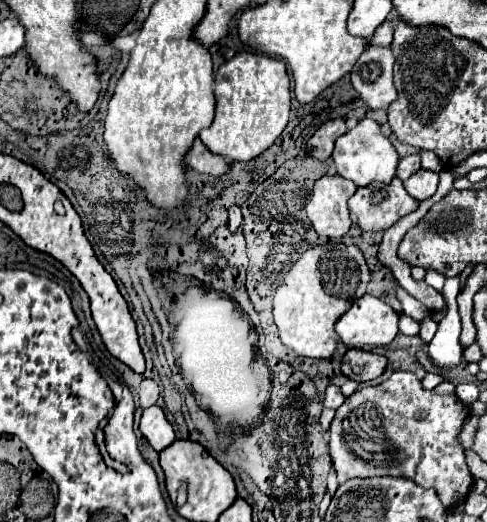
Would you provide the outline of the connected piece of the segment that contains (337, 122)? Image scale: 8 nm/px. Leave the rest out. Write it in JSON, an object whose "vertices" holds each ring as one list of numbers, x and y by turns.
{"vertices":[[335,118,325,122,323,126,317,128,317,132,307,140,307,154,315,160,329,160,331,152,333,152,333,142,335,138,339,138,341,134,347,132,345,120,343,118]]}

